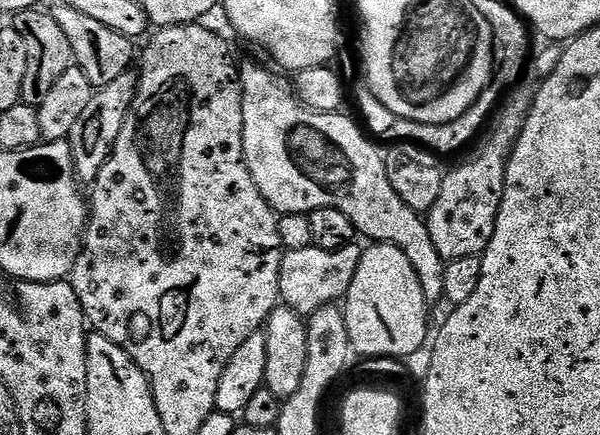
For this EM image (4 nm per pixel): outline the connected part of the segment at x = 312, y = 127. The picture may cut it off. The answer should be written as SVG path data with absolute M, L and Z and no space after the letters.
M248 61L239 66L239 71L240 71L240 85L243 87L242 91L242 139L244 140L244 162L248 165L248 170L250 171L250 175L254 179L254 183L258 187L258 191L260 192L261 195L266 199L266 203L270 203L270 207L274 210L276 210L277 214L283 215L285 213L313 213L314 211L318 211L322 207L338 207L338 211L342 211L347 217L350 219L350 223L354 223L354 227L356 228L357 234L361 238L363 237L372 237L368 238L371 239L373 242L376 243L383 243L386 245L393 245L394 247L398 247L401 249L401 251L404 252L406 255L406 259L410 259L410 263L414 267L414 271L418 275L418 283L422 283L422 291L424 292L424 297L429 301L429 303L438 303L444 301L444 267L446 262L442 259L442 255L438 255L438 247L434 247L434 239L430 239L430 231L428 230L428 222L425 220L421 214L415 213L414 210L412 210L410 207L406 207L406 203L402 203L402 195L398 195L398 191L394 191L394 183L390 183L390 175L386 171L386 163L384 162L385 159L385 154L383 152L379 153L378 150L376 150L376 145L377 142L373 140L371 136L355 120L354 122L351 121L350 118L344 117L345 114L343 112L339 113L323 113L322 111L314 111L313 109L308 108L308 106L304 105L303 102L300 101L299 97L296 96L296 90L294 88L293 82L291 80L288 81L283 72L277 71L275 68L272 69L267 69L266 66L264 65L255 65L254 62Z

